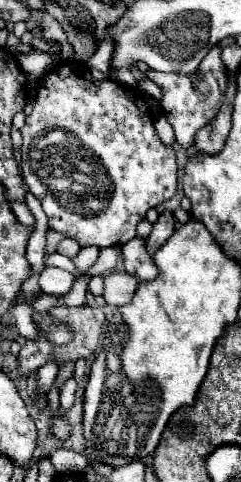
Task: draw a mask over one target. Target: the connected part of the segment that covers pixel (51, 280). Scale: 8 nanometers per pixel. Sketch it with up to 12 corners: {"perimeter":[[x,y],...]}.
{"perimeter":[[45,267],[39,277],[41,291],[65,297],[75,279],[71,273]]}

